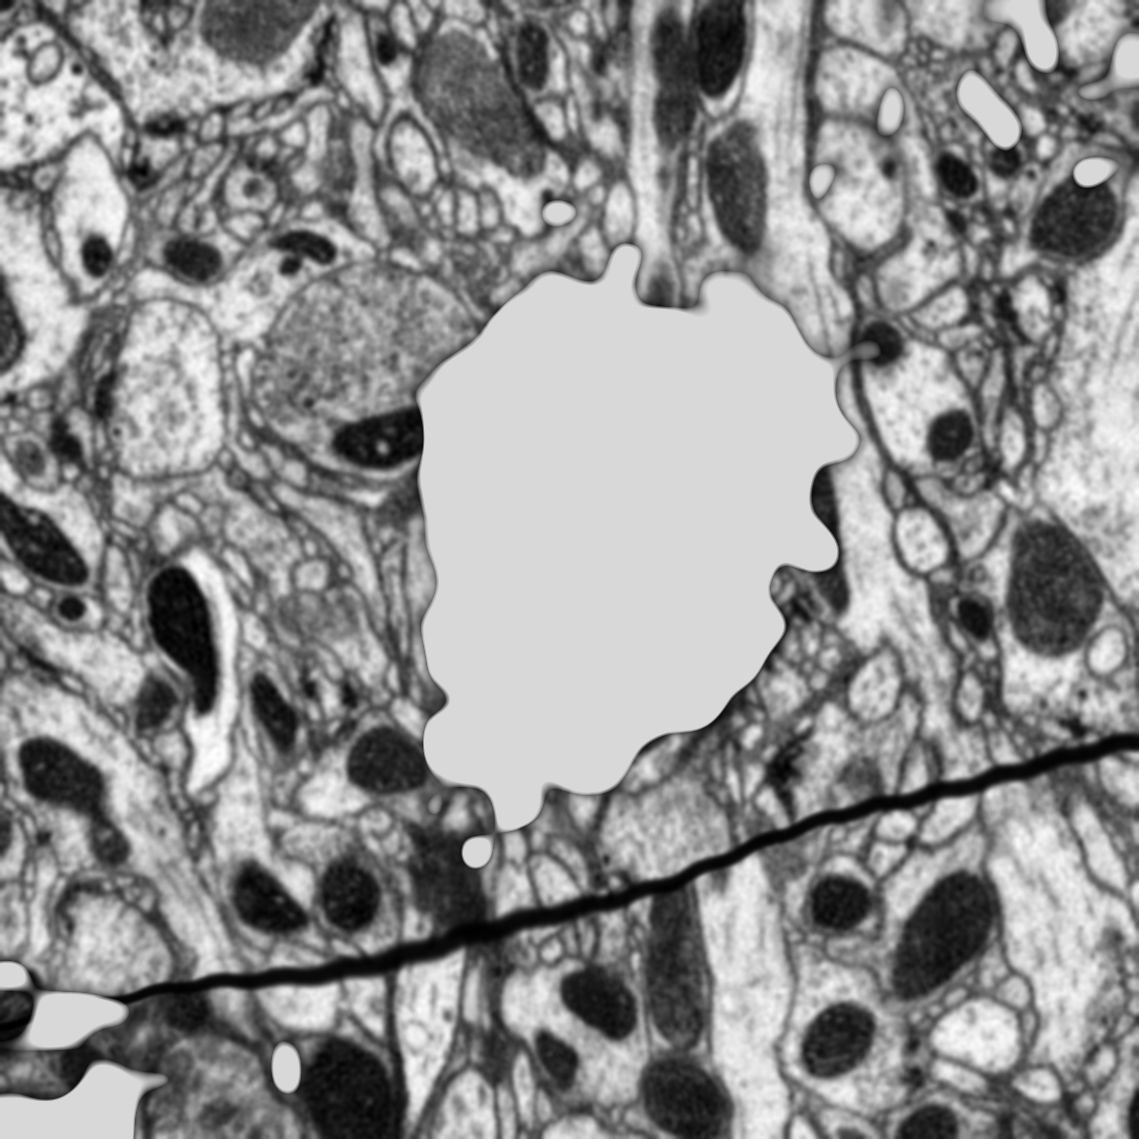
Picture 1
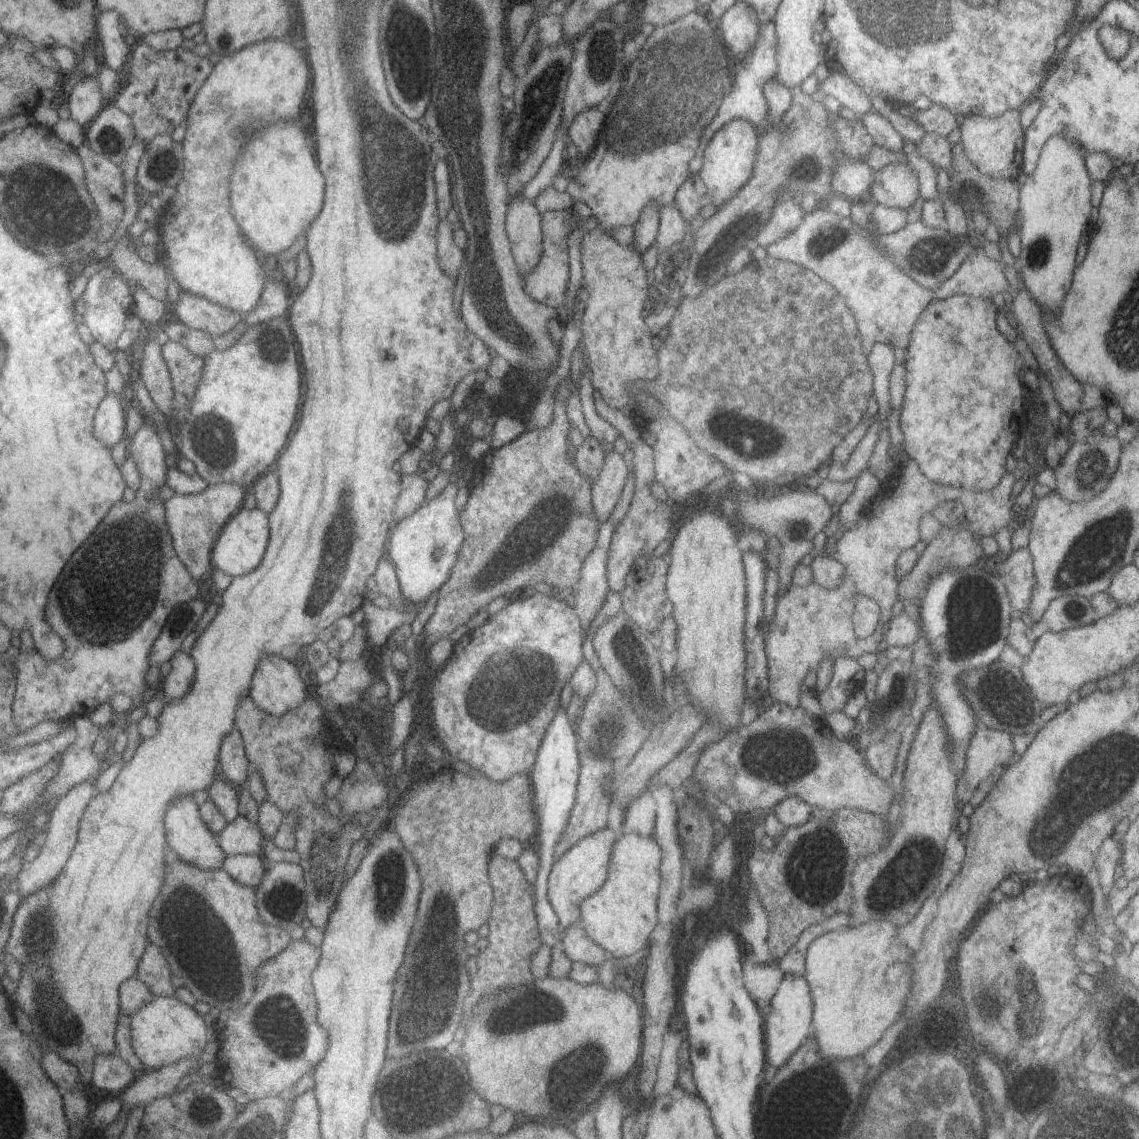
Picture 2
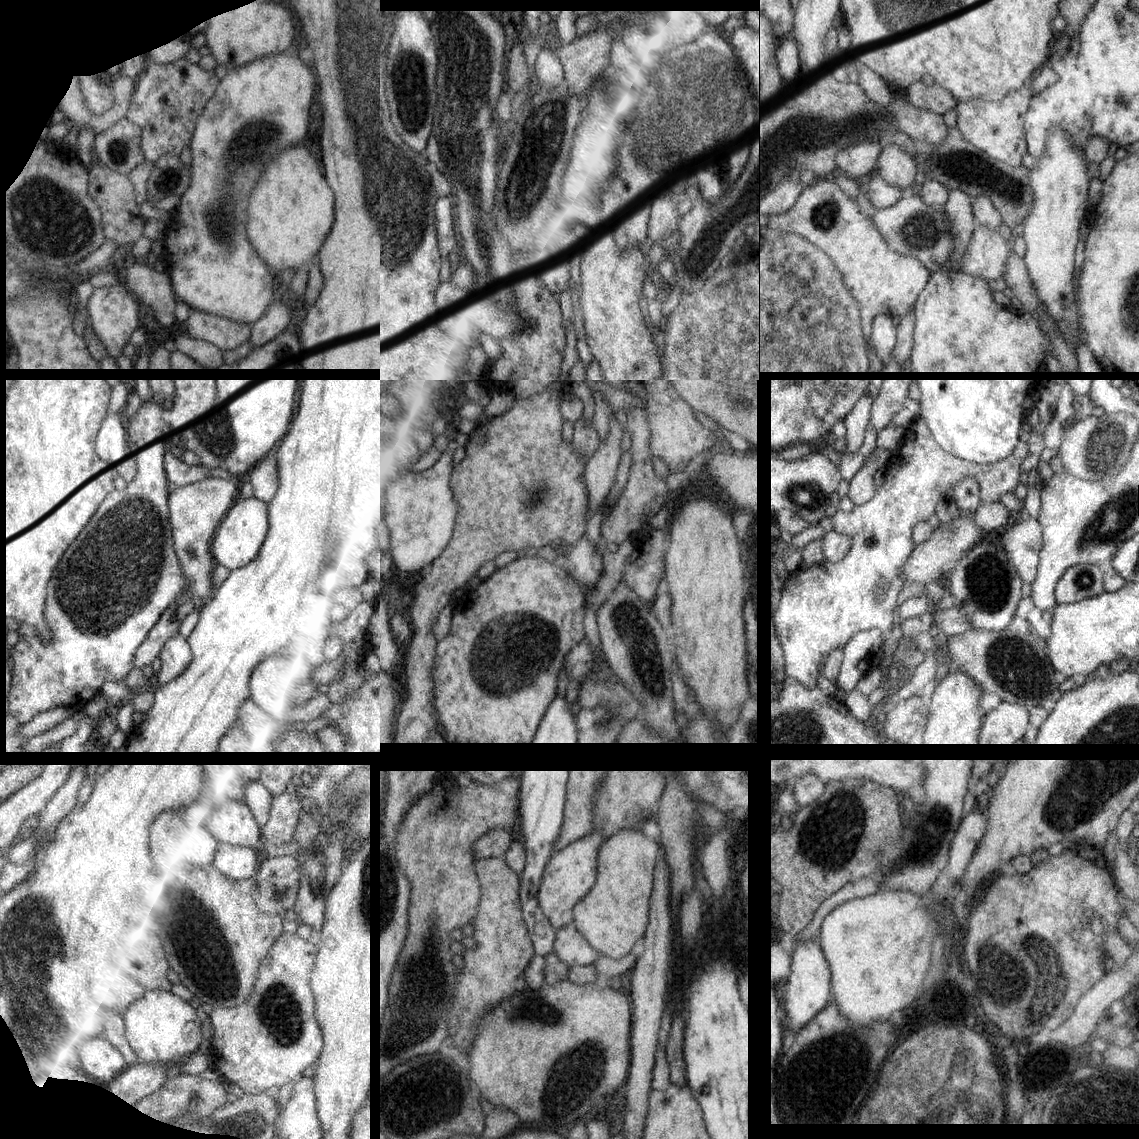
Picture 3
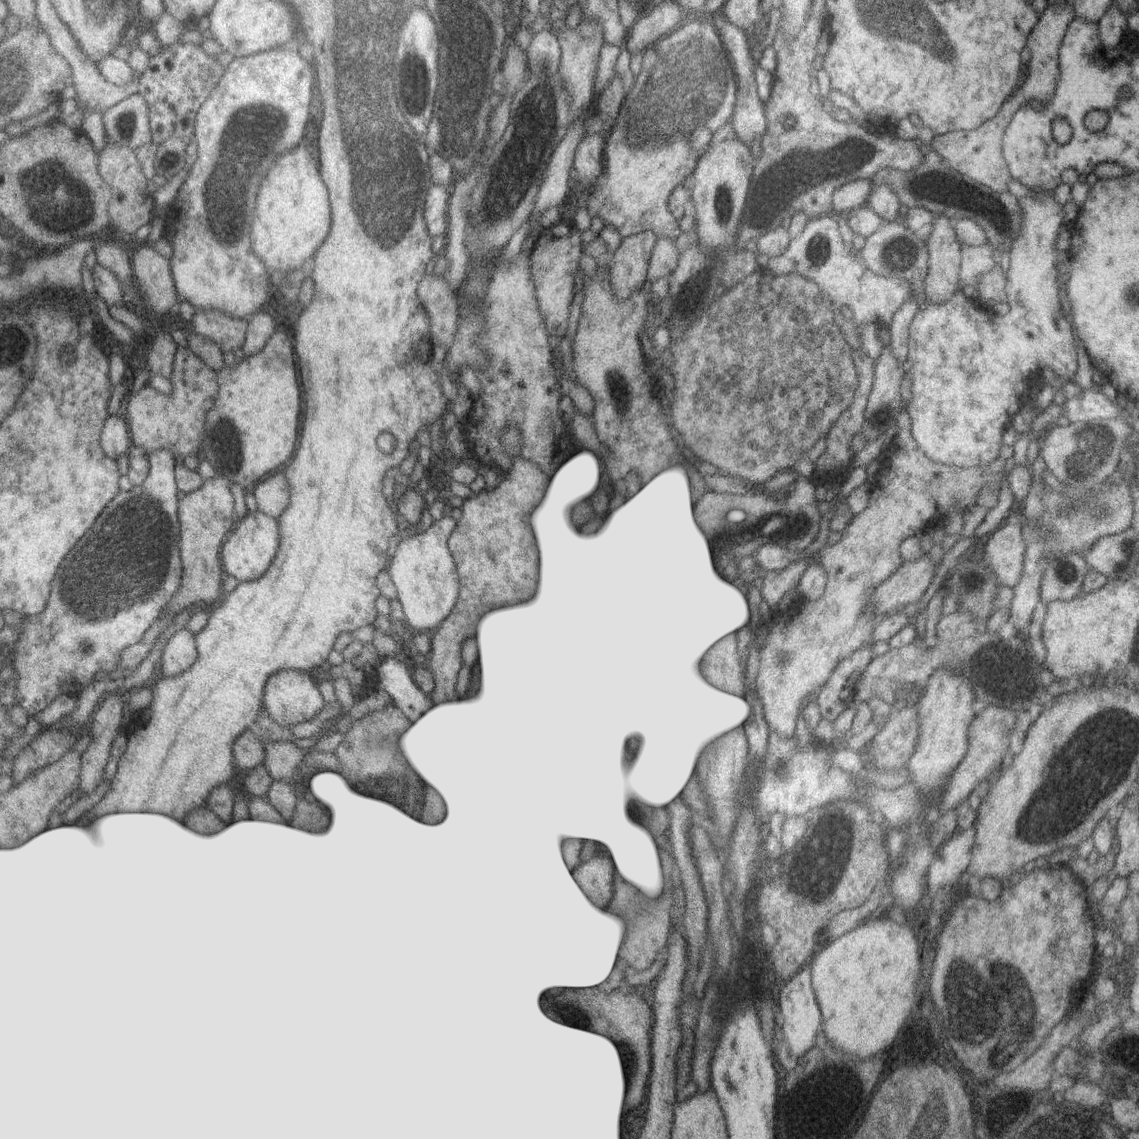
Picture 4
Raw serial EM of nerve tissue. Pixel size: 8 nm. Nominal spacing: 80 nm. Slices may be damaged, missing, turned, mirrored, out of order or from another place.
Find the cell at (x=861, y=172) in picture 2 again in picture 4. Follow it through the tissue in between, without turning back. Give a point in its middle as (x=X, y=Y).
(x=854, y=194)

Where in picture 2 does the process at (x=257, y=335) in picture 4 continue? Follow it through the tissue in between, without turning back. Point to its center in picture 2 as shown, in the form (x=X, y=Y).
(x=275, y=303)

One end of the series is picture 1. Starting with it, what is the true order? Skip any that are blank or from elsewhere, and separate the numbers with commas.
1, 2, 3, 4

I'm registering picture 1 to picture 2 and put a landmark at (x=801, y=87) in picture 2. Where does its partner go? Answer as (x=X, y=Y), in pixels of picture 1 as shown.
(x=345, y=97)

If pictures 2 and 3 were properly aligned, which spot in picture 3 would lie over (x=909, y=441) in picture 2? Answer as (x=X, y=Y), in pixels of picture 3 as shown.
(x=920, y=408)

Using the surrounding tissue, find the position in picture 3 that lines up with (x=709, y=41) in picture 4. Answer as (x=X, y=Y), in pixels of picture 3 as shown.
(x=728, y=56)

